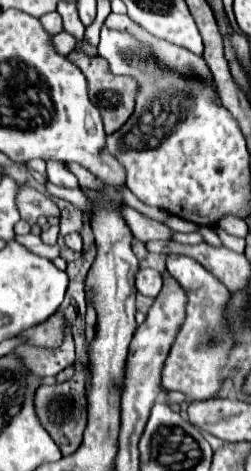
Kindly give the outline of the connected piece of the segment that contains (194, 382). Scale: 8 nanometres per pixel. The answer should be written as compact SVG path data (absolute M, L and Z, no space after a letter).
M170 254L166 260L166 270L186 290L188 306L186 320L176 336L162 372L162 386L166 390L178 390L190 400L216 398L224 384L222 368L226 366L228 356L234 348L232 328L226 324L226 304L230 302L230 292L194 258Z

